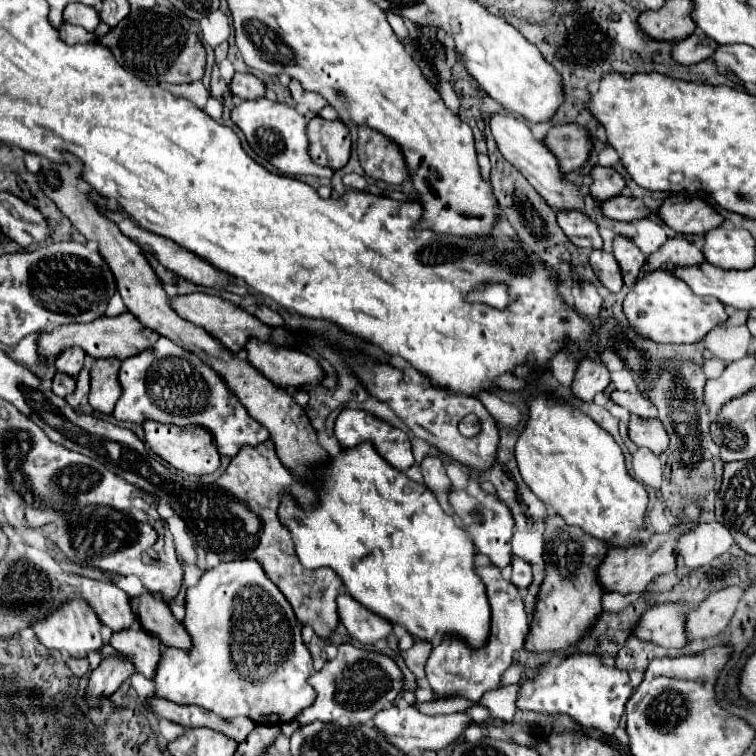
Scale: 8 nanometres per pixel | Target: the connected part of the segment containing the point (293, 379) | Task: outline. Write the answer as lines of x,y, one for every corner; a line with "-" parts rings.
251,338
245,348
247,360
275,386
301,388
309,384
319,384
325,378
319,362
305,352
283,348
277,344
265,344
255,338

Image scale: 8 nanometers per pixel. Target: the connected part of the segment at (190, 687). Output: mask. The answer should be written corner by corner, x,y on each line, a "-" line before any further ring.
235,560
235,562
223,562
217,568
207,570
201,576
199,584
187,590
187,604
185,604
185,608
187,608
187,614
185,614
183,626
189,632
193,646
187,652
181,650
181,648
167,648
167,646
161,650
161,660
159,660
157,668
155,668
155,678
153,678
153,684
155,684
153,696
155,698
165,698
165,700
171,700
175,704
203,706
205,710
215,712
217,716
221,716
225,720
237,718
237,716
247,716
255,724
267,724
267,726
281,726
285,722
291,722
301,710
305,710
307,706
311,706
315,702
315,690
307,682
307,678
311,676
313,662
311,662
311,652
307,650
307,646
301,640
301,624
297,622
291,604
285,600
285,596
281,594
281,590
265,576
265,572
263,572
263,568
261,568
259,562
255,562
255,560

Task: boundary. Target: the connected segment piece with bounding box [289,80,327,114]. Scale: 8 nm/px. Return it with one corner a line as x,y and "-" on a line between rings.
291,80
291,84
289,84
289,92
291,92
291,96
293,96
293,100
295,100
297,104
309,108
309,110
315,112
315,114
327,104
327,100
325,100
323,96
319,96
317,92
309,92
309,90
305,90
305,88
301,86
301,82
297,82
297,80

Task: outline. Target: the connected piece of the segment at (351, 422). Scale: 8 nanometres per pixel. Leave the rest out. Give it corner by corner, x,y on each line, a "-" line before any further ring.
349,406
343,408
341,414
337,416
337,422
335,422
335,436
337,436
337,440
339,440
339,444
341,444
343,448
353,448
353,446
357,446
357,444
361,444
361,442
365,442
365,440
373,442
373,446
377,448
377,452
379,452
393,468
397,468
397,470
401,470
401,472
405,472
407,468
411,468
411,466
415,464
413,452
411,452
411,440
409,440
409,436
407,436
403,430
399,430
399,428
387,424
385,420
373,416
371,412
367,412
367,410
363,410
363,408
349,408

